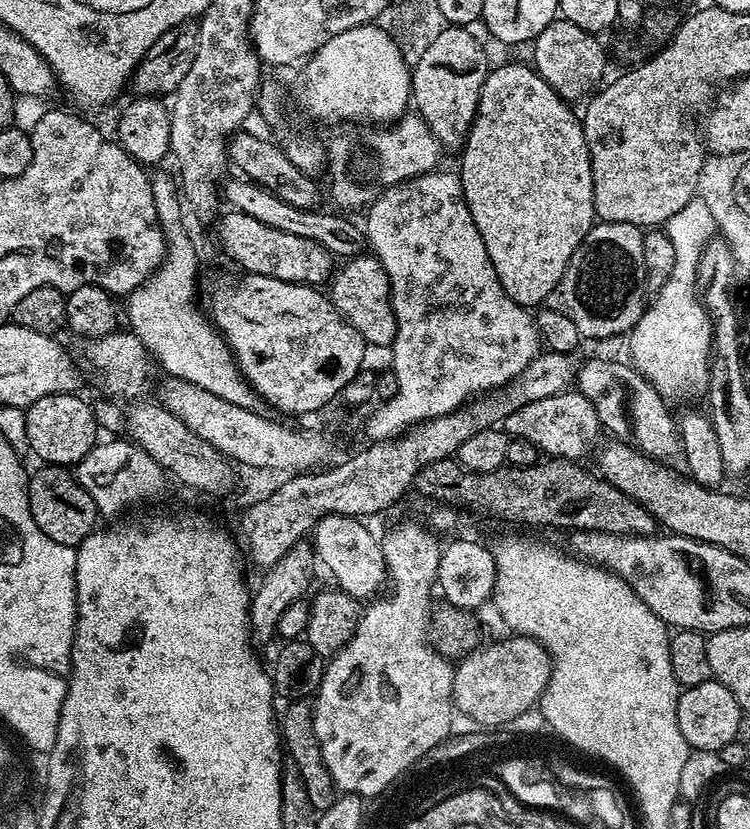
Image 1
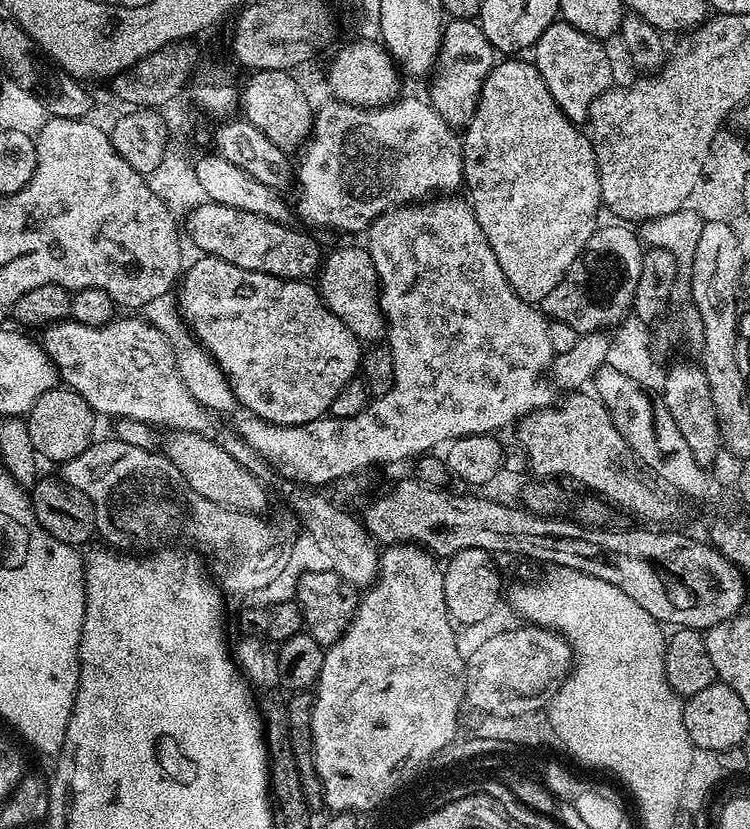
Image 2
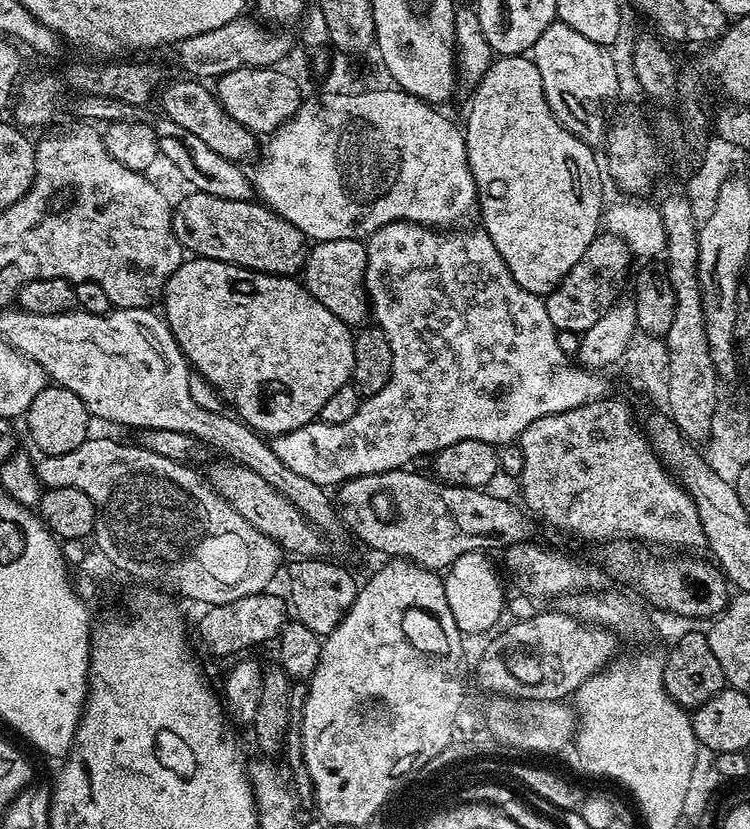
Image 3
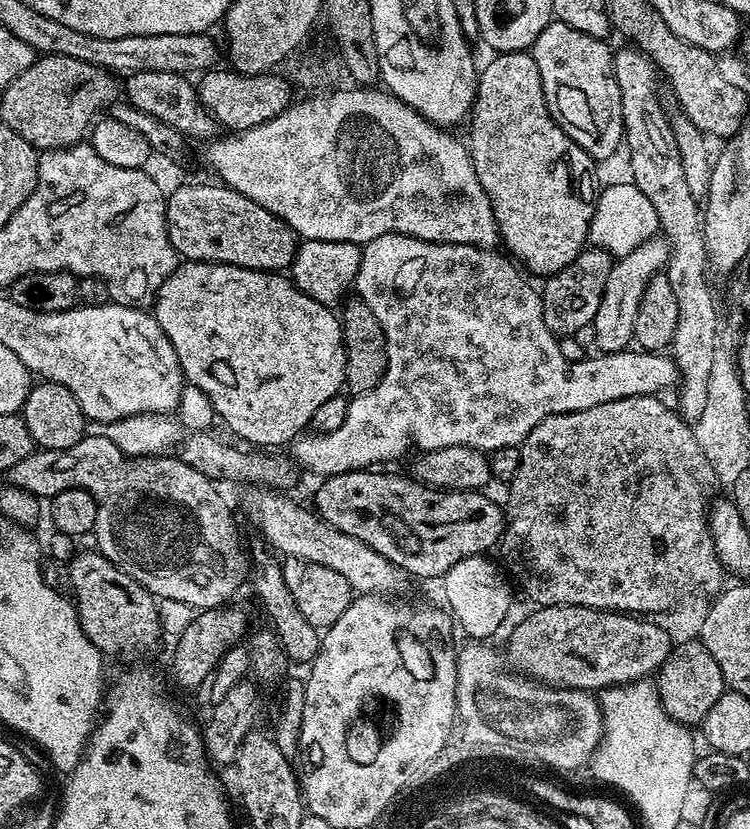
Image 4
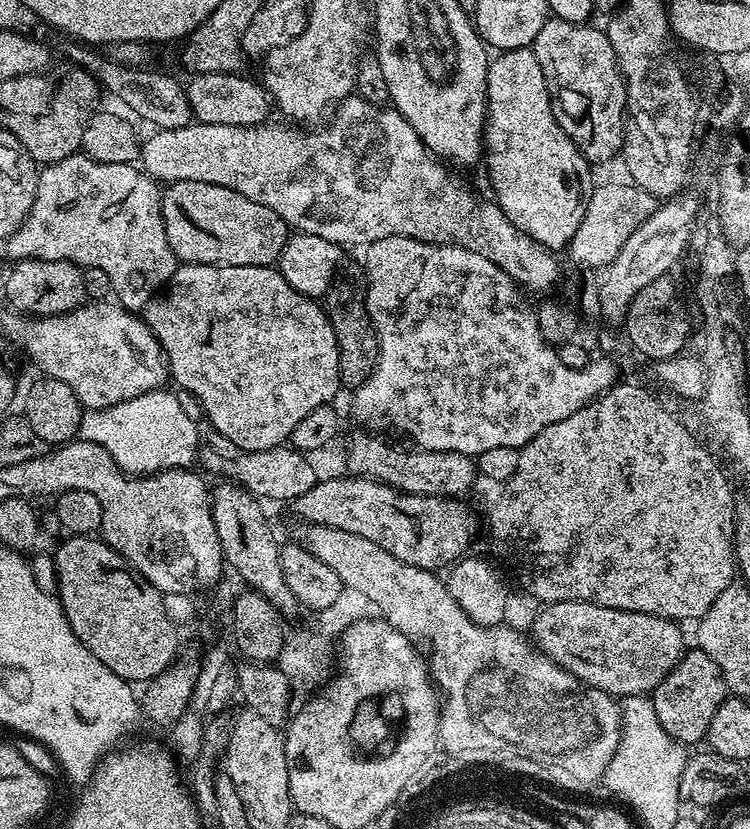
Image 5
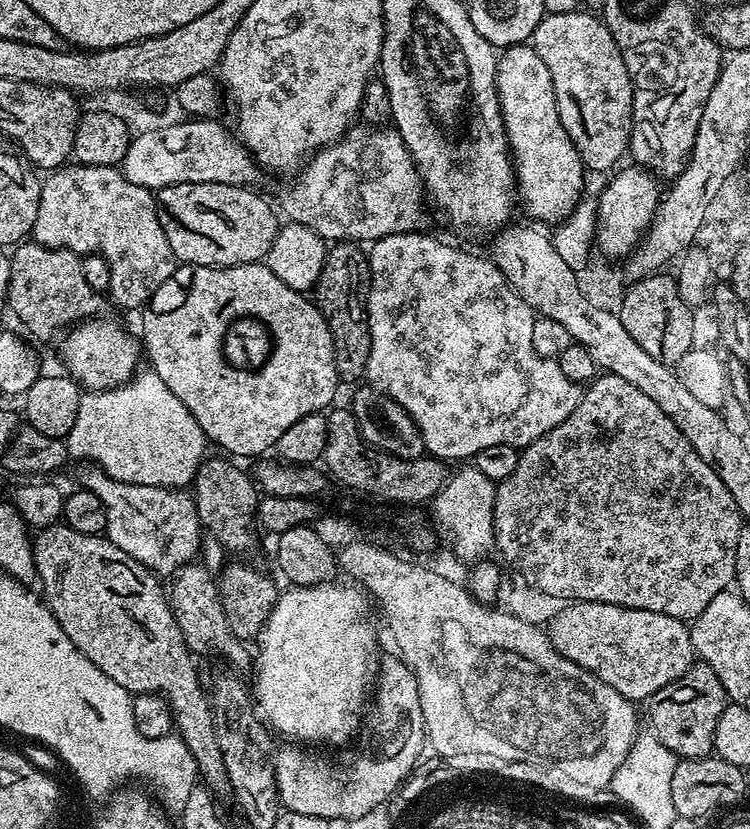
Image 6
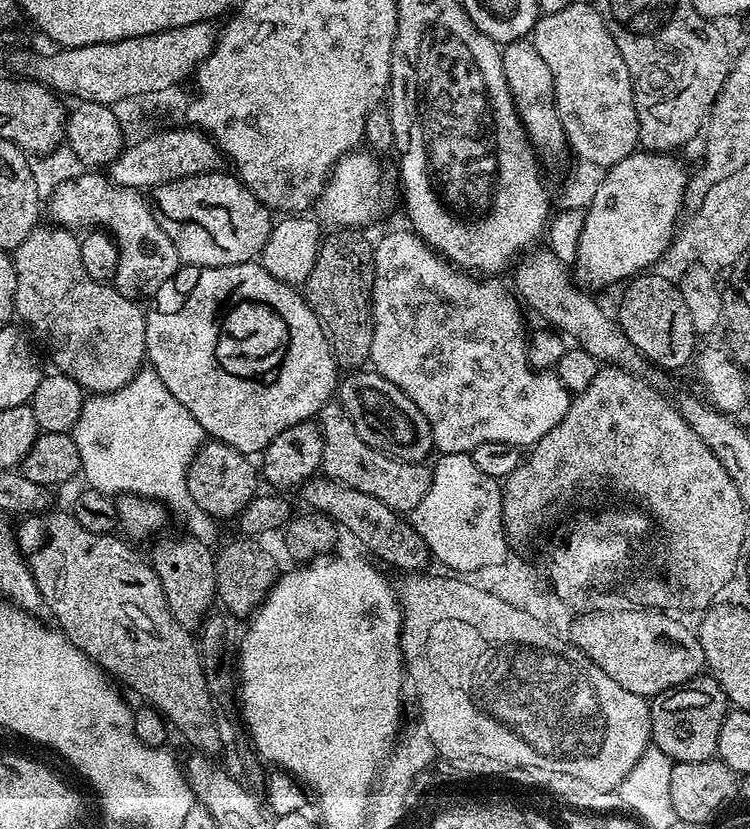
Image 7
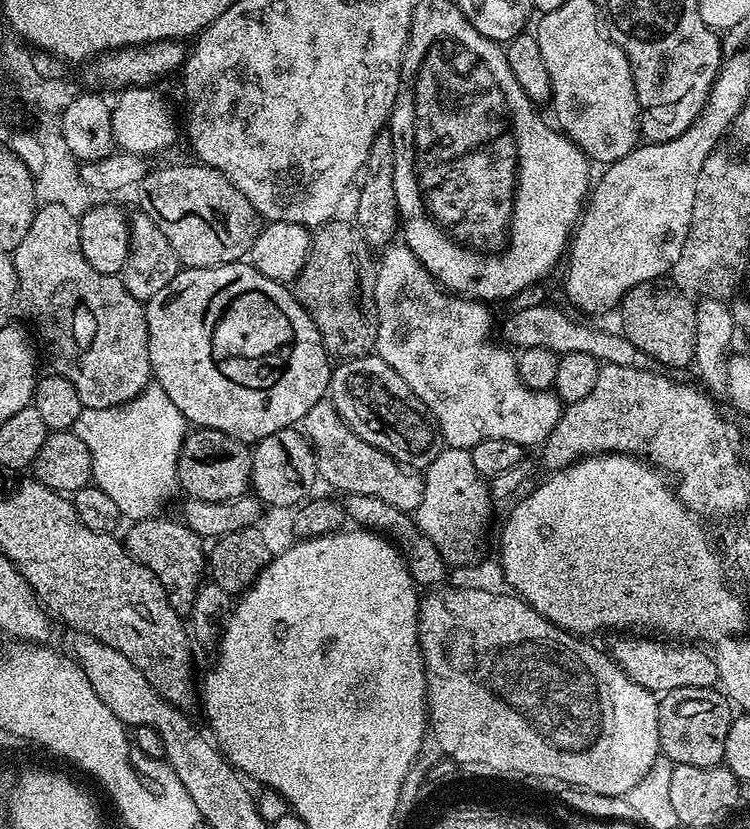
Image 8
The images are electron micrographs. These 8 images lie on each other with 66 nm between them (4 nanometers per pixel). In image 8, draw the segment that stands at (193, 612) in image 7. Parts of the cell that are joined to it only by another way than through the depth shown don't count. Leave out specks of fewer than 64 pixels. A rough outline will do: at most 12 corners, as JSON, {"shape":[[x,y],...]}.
{"shape":[[176,520],[129,523],[122,543],[188,606],[206,576],[206,544]]}

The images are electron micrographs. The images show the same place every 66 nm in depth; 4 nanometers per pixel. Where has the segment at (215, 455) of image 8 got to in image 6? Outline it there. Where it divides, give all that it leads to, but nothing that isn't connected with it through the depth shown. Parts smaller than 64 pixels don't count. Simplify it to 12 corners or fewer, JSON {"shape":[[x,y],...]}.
{"shape":[[205,459],[190,485],[225,553],[256,544],[258,485],[231,459]]}

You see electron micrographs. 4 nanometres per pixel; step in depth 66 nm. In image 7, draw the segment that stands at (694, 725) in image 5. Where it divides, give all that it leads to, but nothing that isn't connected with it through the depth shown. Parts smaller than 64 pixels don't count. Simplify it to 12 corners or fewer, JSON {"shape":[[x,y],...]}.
{"shape":[[701,674],[651,697],[651,743],[675,763],[716,756],[728,695]]}

